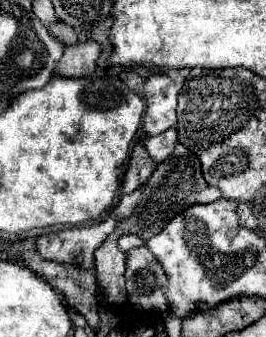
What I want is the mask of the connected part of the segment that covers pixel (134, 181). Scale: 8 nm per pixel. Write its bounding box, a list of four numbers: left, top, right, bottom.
[121,137,157,193]

